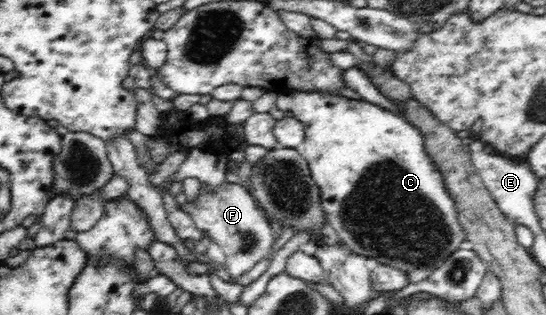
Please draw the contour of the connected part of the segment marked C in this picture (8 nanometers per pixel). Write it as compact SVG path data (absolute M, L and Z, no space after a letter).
M294 91L277 97L276 108L291 112L304 127L304 141L298 146L307 161L311 177L319 186L325 221L337 232L340 242L351 251L403 271L416 283L441 266L466 238L458 221L454 200L443 186L443 174L436 169L424 147L421 131L378 105L348 100L338 94Z

